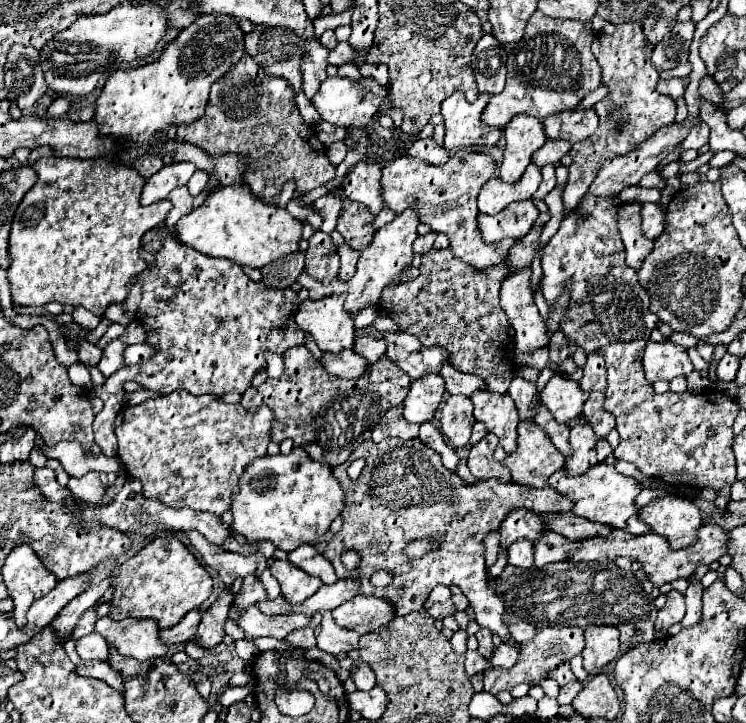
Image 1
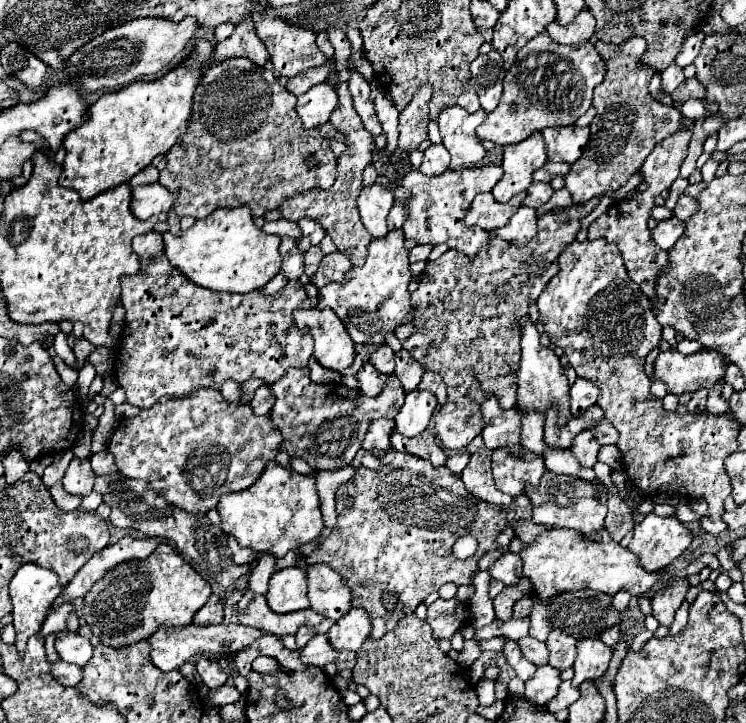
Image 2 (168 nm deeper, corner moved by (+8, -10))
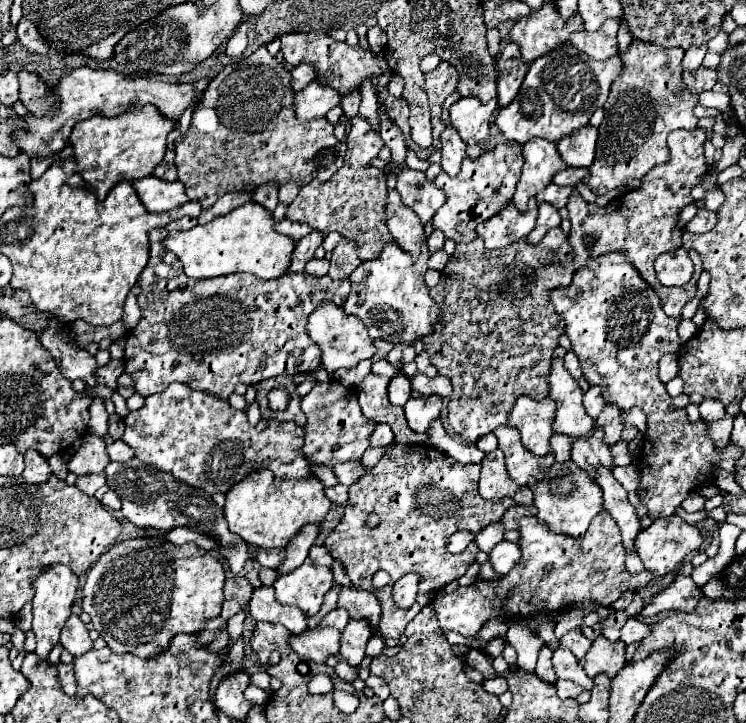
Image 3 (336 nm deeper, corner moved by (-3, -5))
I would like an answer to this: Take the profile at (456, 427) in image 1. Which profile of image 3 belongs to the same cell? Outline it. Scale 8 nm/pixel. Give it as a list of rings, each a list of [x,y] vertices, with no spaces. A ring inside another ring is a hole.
[[[553,228],[539,244],[529,244],[525,242],[523,238],[513,242],[511,246],[503,248],[503,250],[487,250],[483,246],[483,240],[481,238],[475,238],[473,242],[469,244],[457,244],[455,252],[451,254],[447,266],[443,268],[441,272],[441,282],[431,288],[431,298],[437,302],[437,306],[441,308],[441,316],[437,320],[437,324],[433,326],[433,332],[423,336],[423,346],[425,346],[425,352],[429,354],[431,358],[431,364],[451,380],[453,384],[453,394],[447,402],[447,408],[449,408],[449,424],[451,428],[455,430],[455,434],[459,434],[465,442],[477,442],[481,436],[493,432],[497,426],[505,424],[507,422],[507,410],[511,410],[515,398],[523,396],[526,394],[535,399],[535,394],[537,398],[545,398],[547,396],[547,370],[549,370],[549,362],[551,362],[551,354],[555,350],[555,346],[559,346],[559,334],[563,334],[563,320],[559,318],[559,314],[555,314],[553,310],[553,304],[549,300],[549,294],[551,290],[559,288],[559,286],[567,286],[573,278],[573,272],[575,272],[575,266],[573,266],[573,248],[571,248],[571,242],[567,238],[567,234],[561,230],[561,228]]]

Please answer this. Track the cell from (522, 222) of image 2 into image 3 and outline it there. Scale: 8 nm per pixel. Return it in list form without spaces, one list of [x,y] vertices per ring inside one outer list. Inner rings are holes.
[[[547,202],[539,204],[539,216],[537,216],[535,228],[533,228],[531,234],[529,234],[529,244],[541,242],[541,238],[543,238],[549,230],[553,230],[555,226],[559,226],[559,222],[561,222],[561,218],[559,218],[559,212],[557,212],[555,206],[551,206],[551,204],[547,204]]]

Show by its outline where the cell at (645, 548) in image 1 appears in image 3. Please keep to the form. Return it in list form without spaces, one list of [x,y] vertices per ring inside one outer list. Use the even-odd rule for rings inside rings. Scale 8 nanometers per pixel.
[[[605,510],[595,516],[583,542],[567,534],[557,534],[549,530],[537,518],[521,518],[519,532],[519,546],[523,558],[509,574],[501,578],[501,582],[477,580],[467,588],[459,586],[451,594],[437,596],[433,608],[443,632],[453,630],[469,638],[475,636],[489,618],[511,618],[515,614],[527,618],[541,610],[559,612],[567,604],[583,600],[595,600],[603,606],[611,606],[623,592],[639,590],[647,586],[653,578],[653,574],[647,570],[643,570],[641,574],[627,572],[626,550],[622,544],[619,526]]]

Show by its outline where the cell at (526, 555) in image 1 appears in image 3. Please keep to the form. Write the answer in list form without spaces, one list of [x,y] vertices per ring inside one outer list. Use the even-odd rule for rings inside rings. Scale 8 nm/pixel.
[[[499,542],[499,546],[495,546],[489,554],[489,562],[499,574],[511,572],[519,564],[519,558],[521,558],[521,550],[517,544],[511,542]]]

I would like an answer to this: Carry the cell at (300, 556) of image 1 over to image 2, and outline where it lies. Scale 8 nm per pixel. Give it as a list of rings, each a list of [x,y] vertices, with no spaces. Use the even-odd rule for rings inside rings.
[[[328,565],[308,567],[308,599],[310,607],[326,615],[326,619],[342,619],[352,607],[352,593],[342,575],[332,571]]]

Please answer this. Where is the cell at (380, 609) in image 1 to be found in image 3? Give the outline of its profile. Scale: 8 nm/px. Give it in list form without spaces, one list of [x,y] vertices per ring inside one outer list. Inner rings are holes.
[[[367,618],[349,620],[349,626],[341,632],[341,654],[349,666],[357,666],[365,658],[365,646],[371,634]]]

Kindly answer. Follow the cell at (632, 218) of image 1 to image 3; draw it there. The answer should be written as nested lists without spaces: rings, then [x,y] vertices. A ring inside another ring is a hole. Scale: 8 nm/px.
[[[701,128],[673,130],[667,138],[669,150],[671,150],[669,162],[651,168],[649,174],[643,176],[639,190],[631,190],[631,192],[615,198],[611,202],[611,206],[607,206],[607,208],[599,208],[597,204],[585,202],[579,196],[579,192],[573,190],[569,196],[569,202],[567,202],[567,210],[569,210],[569,220],[573,226],[571,234],[569,234],[569,242],[573,244],[573,250],[575,250],[575,268],[585,266],[589,256],[625,250],[629,254],[631,264],[637,268],[637,272],[647,280],[649,286],[653,286],[659,292],[659,298],[663,302],[663,312],[667,316],[681,318],[681,308],[687,300],[691,300],[695,296],[697,280],[699,280],[699,274],[703,272],[699,254],[695,254],[695,250],[689,250],[689,258],[695,266],[695,272],[693,272],[693,278],[685,286],[663,286],[655,276],[653,262],[659,254],[681,248],[683,232],[675,228],[677,214],[683,206],[687,206],[691,202],[689,190],[693,186],[697,186],[699,180],[707,174],[707,164],[705,164],[705,156],[703,156],[703,142],[706,138],[707,134]],[[583,234],[595,236],[595,244],[591,250],[583,246]]]

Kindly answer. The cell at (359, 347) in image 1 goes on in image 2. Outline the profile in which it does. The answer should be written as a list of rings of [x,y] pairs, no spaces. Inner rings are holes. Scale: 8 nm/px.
[[[380,345],[372,355],[370,355],[370,363],[380,371],[380,373],[394,373],[394,351],[388,345]]]

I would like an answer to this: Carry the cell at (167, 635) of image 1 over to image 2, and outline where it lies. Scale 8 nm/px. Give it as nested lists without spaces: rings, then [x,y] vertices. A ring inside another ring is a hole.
[[[212,593],[206,605],[194,617],[194,625],[218,625],[224,619],[224,603],[218,593]]]

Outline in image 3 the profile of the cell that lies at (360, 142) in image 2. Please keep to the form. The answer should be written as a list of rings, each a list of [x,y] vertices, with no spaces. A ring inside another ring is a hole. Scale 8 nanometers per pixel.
[[[353,116],[351,128],[347,134],[347,154],[343,168],[327,182],[309,182],[299,190],[295,200],[289,204],[285,218],[291,222],[305,222],[311,228],[317,228],[323,234],[339,232],[347,240],[353,240],[359,248],[361,260],[377,258],[385,242],[391,240],[391,234],[385,226],[385,172],[373,168],[369,162],[383,148],[383,140],[371,128],[367,118]]]

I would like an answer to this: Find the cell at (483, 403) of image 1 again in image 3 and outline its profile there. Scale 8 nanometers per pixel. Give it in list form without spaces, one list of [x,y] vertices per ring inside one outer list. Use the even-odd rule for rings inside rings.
[[[519,396],[509,410],[507,426],[513,426],[521,432],[523,446],[535,456],[543,456],[549,452],[549,436],[553,434],[553,410],[555,404],[549,398],[533,400],[529,396]]]

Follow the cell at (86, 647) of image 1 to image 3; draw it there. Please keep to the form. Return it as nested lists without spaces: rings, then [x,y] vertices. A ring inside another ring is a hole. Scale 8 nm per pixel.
[[[71,614],[67,618],[67,622],[65,622],[63,630],[61,630],[61,644],[75,658],[79,658],[85,652],[93,650],[93,640],[89,638],[89,632],[87,632],[87,628],[81,622],[79,616]]]

